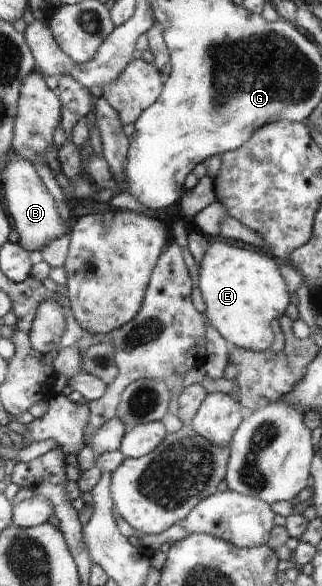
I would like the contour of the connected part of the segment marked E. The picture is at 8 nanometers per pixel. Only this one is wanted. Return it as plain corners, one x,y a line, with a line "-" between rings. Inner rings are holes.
215,241
209,244
208,252
198,265
199,289
207,308
203,311
209,323
228,341
230,346
264,352
273,341
271,321
283,317
289,301
285,283
279,275
277,263
268,254
258,253
245,247
235,247
229,243

